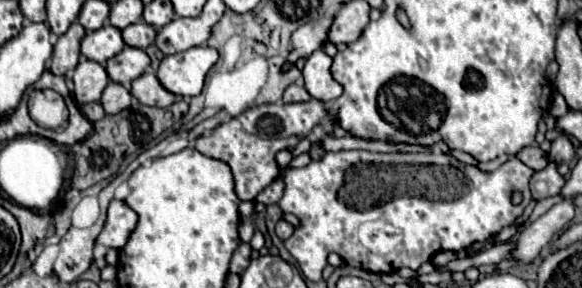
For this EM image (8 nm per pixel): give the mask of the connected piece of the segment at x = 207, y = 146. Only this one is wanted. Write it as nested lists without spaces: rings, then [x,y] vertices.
[[[311,99],[307,103],[273,103],[273,105],[257,105],[257,107],[251,107],[247,111],[243,111],[239,117],[219,125],[215,129],[213,135],[209,137],[199,137],[195,141],[195,149],[211,159],[219,159],[223,163],[229,165],[231,173],[233,173],[233,179],[235,179],[235,195],[241,199],[241,201],[253,201],[257,197],[259,191],[263,191],[267,185],[271,185],[277,175],[279,175],[279,167],[277,165],[265,165],[265,155],[273,155],[273,153],[265,153],[265,149],[273,149],[273,143],[275,143],[275,149],[281,151],[281,149],[293,149],[297,145],[299,139],[303,137],[309,137],[311,129],[315,125],[321,125],[325,119],[327,119],[327,107],[323,101],[317,101],[317,99]]]

